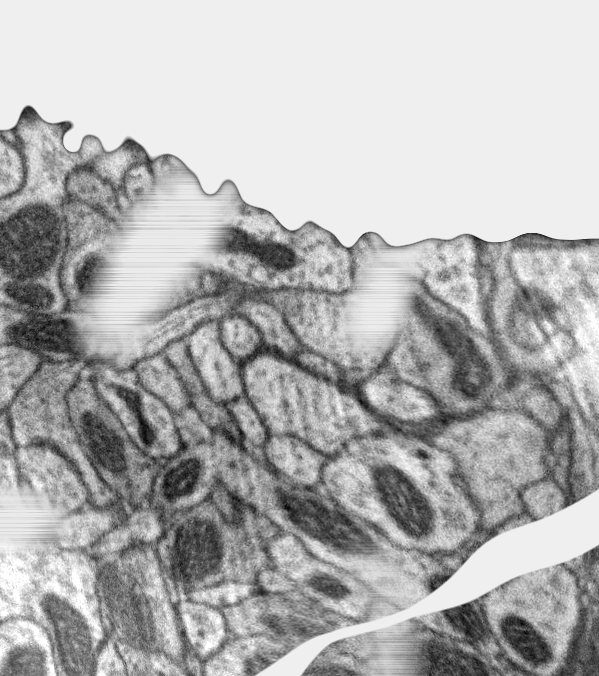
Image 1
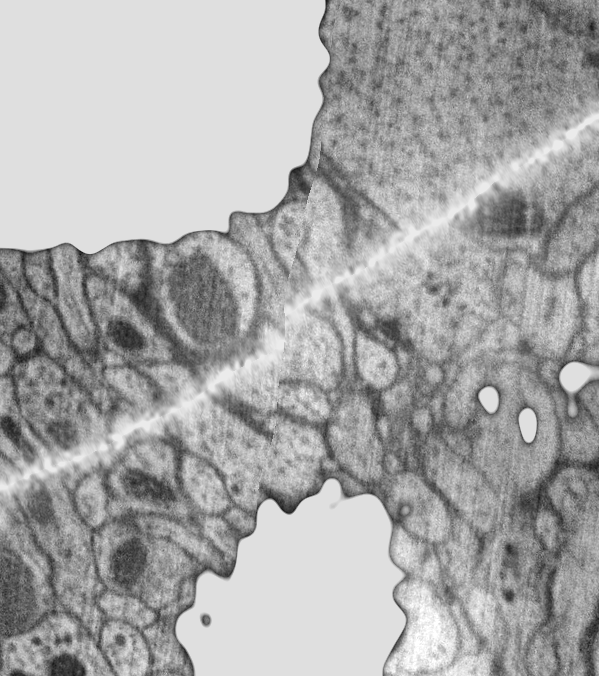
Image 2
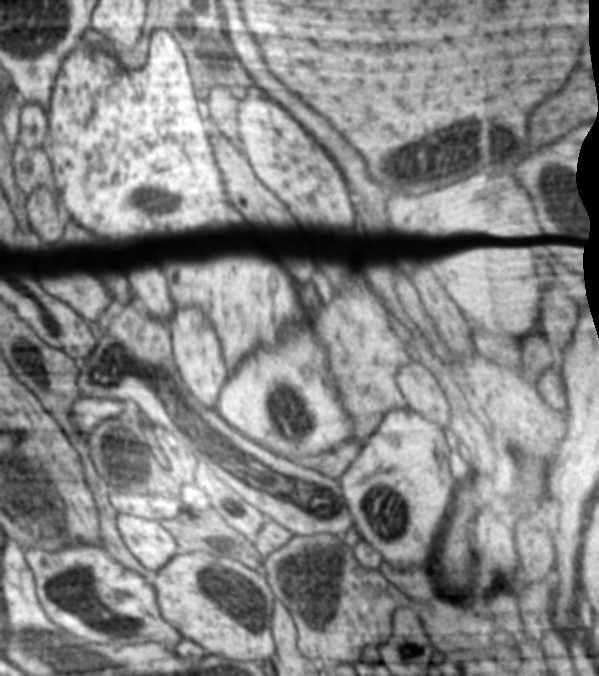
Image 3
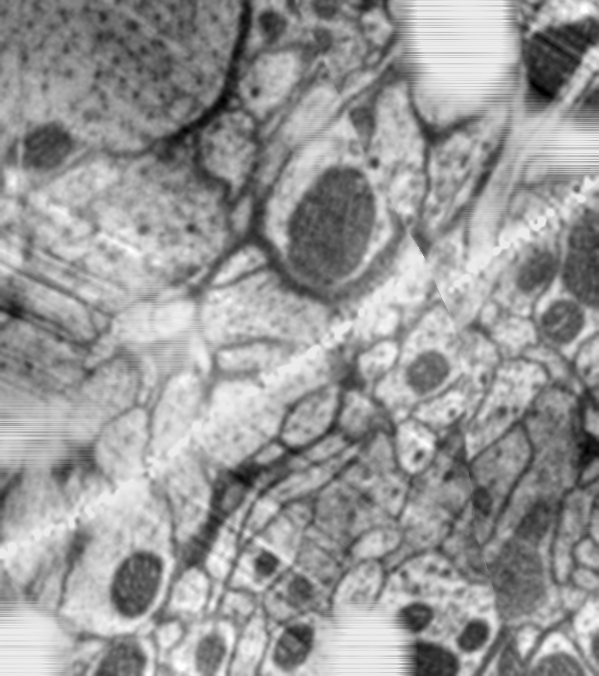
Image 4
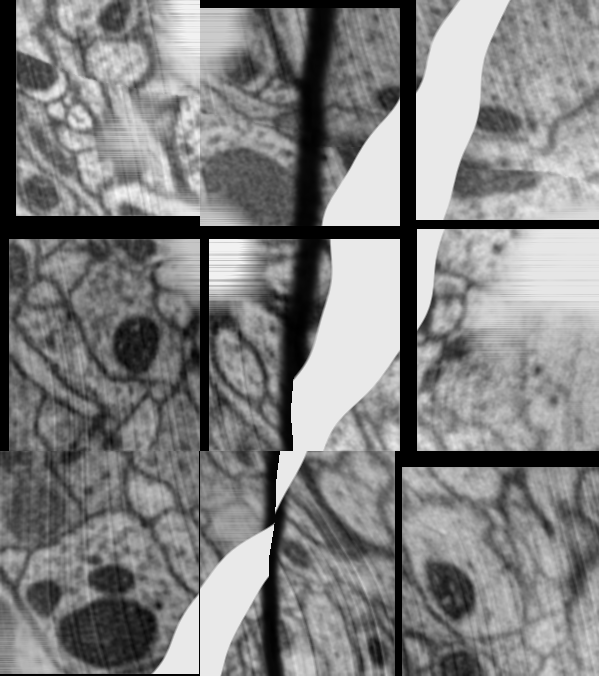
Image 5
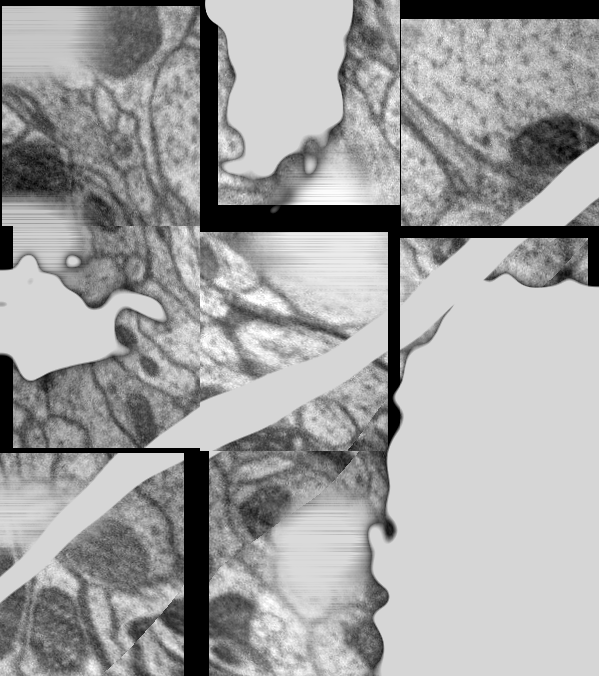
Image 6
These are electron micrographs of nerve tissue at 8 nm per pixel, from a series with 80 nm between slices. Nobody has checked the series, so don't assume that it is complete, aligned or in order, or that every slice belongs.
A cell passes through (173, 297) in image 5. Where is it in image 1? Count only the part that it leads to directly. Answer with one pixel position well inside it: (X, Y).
(243, 412)

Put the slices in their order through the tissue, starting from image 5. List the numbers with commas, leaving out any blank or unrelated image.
5, 4, 2, 6, 3, 1

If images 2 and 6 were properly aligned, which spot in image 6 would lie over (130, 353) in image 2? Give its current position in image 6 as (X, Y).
(204, 274)

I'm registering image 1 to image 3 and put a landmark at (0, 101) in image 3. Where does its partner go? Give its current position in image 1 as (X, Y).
(104, 168)

